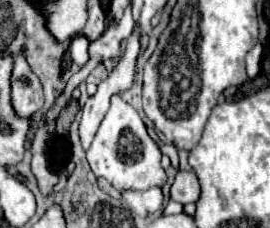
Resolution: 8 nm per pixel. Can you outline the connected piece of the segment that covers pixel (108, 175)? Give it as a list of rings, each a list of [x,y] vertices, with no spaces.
[[[112,97],[112,105],[96,131],[96,137],[86,151],[88,165],[96,177],[104,177],[108,183],[112,183],[118,191],[126,189],[148,189],[148,187],[162,187],[168,177],[166,171],[160,165],[162,151],[158,143],[148,135],[148,129],[144,121],[140,119],[138,111],[122,101],[120,97]]]

